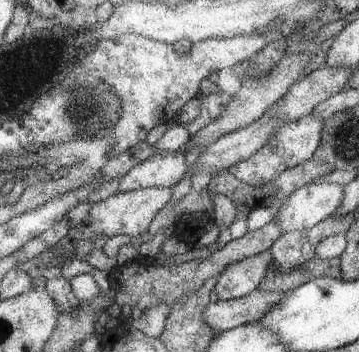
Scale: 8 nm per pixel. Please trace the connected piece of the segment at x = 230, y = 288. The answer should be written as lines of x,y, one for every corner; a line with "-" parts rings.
270,249
245,257
242,261
230,265
218,276
213,288
219,300
235,299
252,293
259,288
273,262

